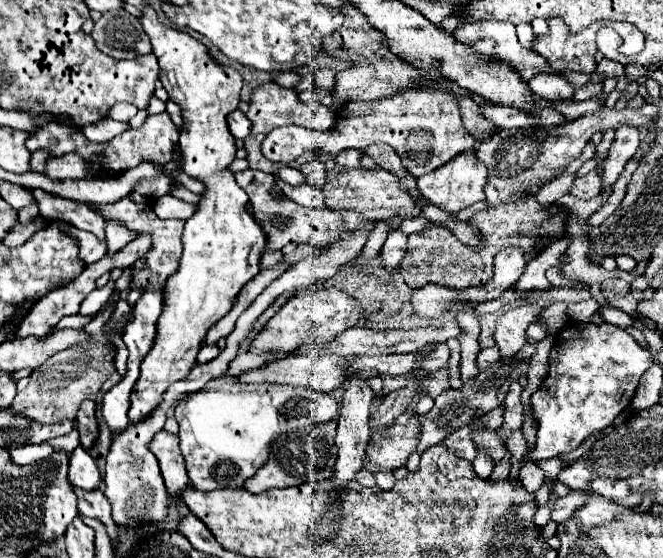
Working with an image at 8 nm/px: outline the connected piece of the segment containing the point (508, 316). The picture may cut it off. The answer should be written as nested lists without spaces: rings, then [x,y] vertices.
[[[529,303],[527,307],[511,307],[509,311],[497,317],[495,343],[501,351],[501,357],[513,357],[527,343],[527,327],[549,307],[549,303]]]

